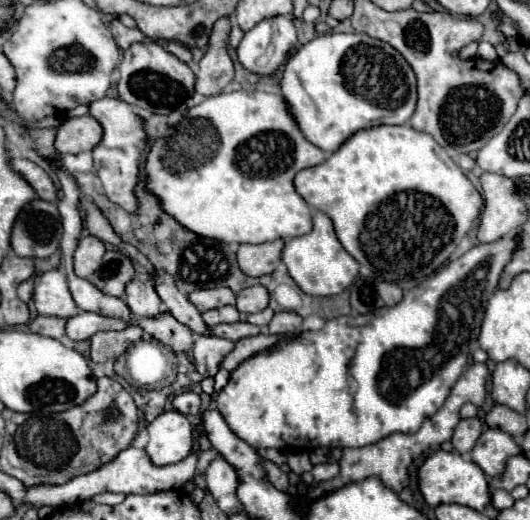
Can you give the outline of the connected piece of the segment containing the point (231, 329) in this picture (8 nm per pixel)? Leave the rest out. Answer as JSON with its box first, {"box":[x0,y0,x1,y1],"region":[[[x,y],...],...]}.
{"box":[210,322,262,342],"region":[[[234,322],[234,324],[218,324],[214,328],[210,328],[214,336],[220,336],[220,338],[226,338],[226,340],[232,340],[232,342],[238,342],[242,338],[248,338],[248,336],[256,336],[262,332],[260,326],[254,326],[254,324],[248,324],[248,322]]]}

